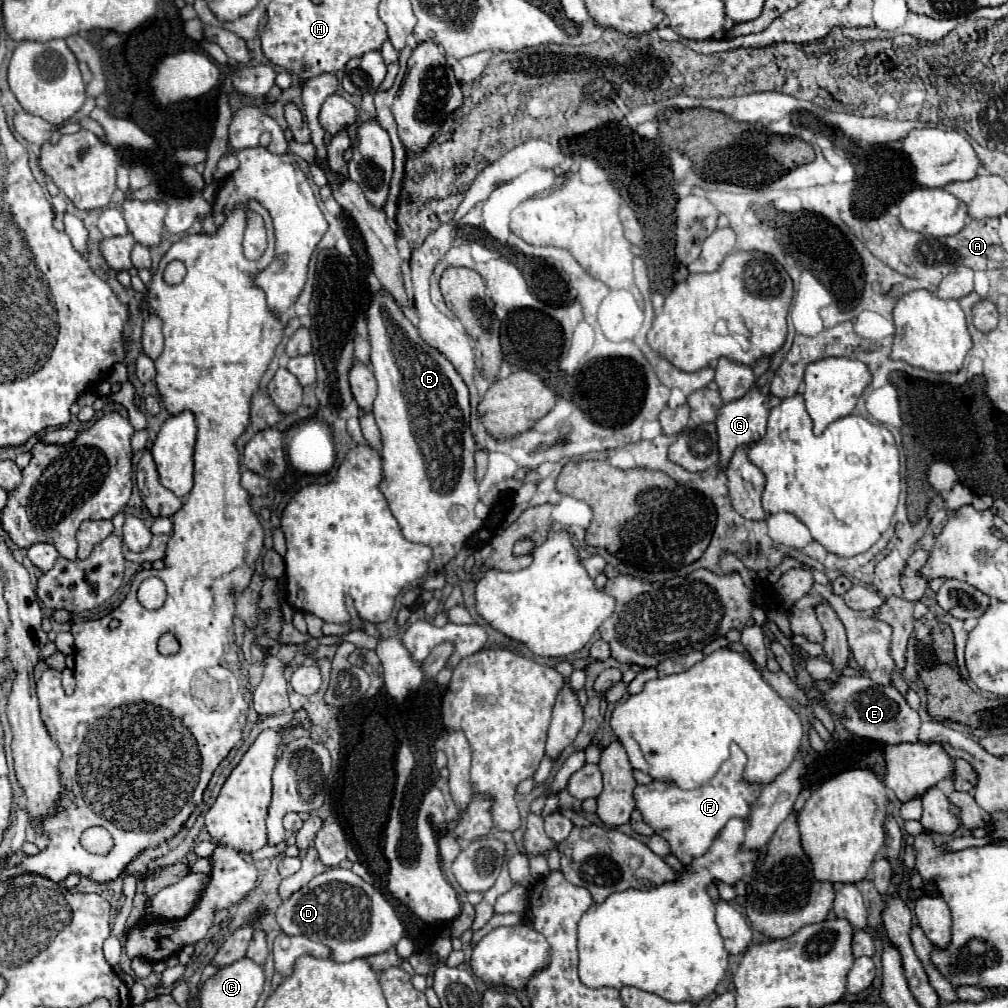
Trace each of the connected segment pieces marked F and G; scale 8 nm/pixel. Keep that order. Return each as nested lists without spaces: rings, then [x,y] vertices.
[[[736,743],[730,745],[730,751],[732,751],[730,759],[720,767],[716,777],[712,777],[698,789],[684,791],[664,781],[636,785],[634,789],[636,809],[642,813],[644,821],[670,843],[672,853],[682,863],[690,863],[692,859],[704,855],[704,851],[712,845],[712,841],[716,839],[716,835],[720,833],[720,829],[726,825],[728,819],[732,817],[746,819],[752,803],[760,795],[762,785],[752,785],[742,779],[742,771],[746,765],[744,751]]]
[[[756,387],[742,399],[724,403],[716,417],[718,429],[718,467],[726,469],[738,447],[750,447],[766,435],[768,409],[764,407],[766,397]]]

